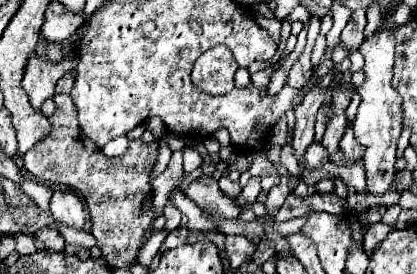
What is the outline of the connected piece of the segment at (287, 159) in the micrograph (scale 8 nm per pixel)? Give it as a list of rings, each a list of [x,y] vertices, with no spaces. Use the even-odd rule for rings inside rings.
[[[284,145],[281,152],[281,164],[287,168],[289,173],[293,176],[297,176],[301,180],[301,170],[298,162],[293,155],[293,149],[291,145]]]

